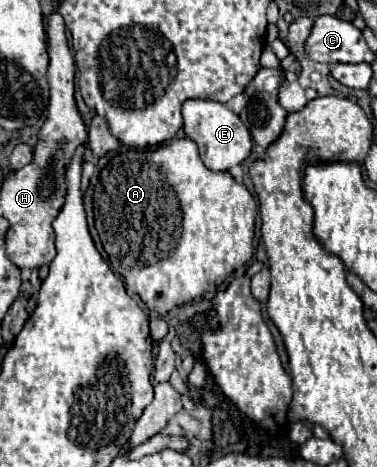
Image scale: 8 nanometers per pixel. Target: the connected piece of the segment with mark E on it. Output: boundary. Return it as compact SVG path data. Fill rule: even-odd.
M193 99L183 103L181 113L183 113L185 135L197 143L199 155L211 171L229 171L233 165L239 165L249 157L251 133L247 125L239 119L239 115L235 115L223 103Z

